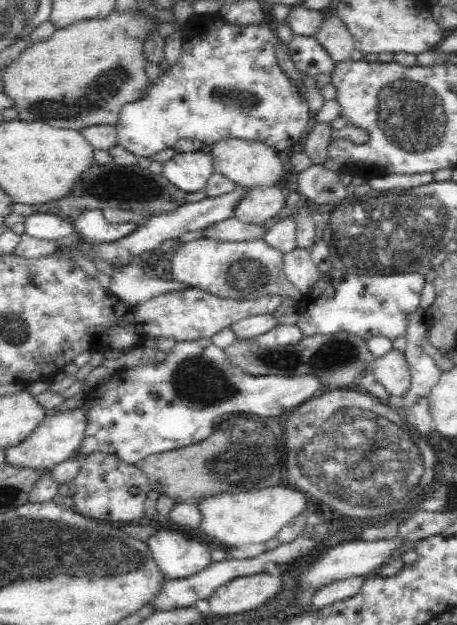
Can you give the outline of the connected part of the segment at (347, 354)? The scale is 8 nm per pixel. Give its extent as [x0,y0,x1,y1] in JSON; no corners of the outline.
[224,331,374,387]

